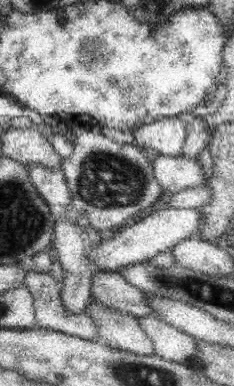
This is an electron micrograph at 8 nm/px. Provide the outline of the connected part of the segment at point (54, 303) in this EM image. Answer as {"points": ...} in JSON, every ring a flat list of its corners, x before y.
{"points":[[28,272,26,287,33,298,36,327,97,341,97,325,85,311,70,313,62,303,61,285,50,274]]}

